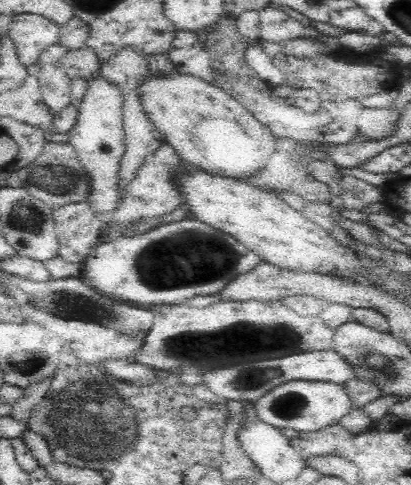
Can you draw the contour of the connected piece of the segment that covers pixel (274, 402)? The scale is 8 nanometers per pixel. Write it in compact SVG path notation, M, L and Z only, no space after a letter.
M291 380L275 386L271 392L264 394L255 403L259 420L289 434L315 432L326 426L339 423L351 409L353 403L347 397L346 387L333 382L309 382L308 380Z

